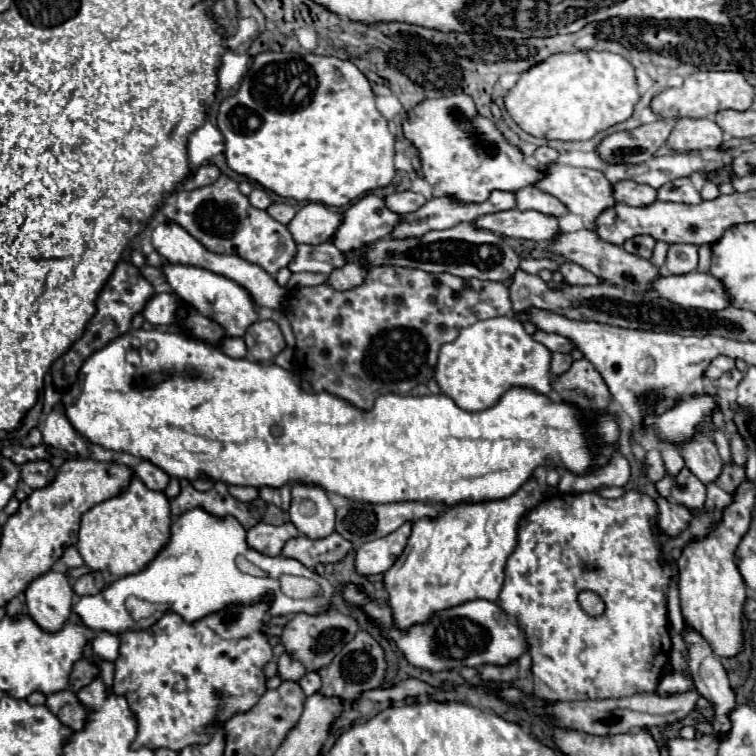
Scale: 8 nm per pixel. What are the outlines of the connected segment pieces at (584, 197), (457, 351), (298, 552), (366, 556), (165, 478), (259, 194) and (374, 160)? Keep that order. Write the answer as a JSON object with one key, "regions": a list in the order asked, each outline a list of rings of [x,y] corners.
{"regions":[[[[550,164],[546,166],[548,168],[548,174],[536,184],[538,188],[542,188],[544,192],[556,196],[558,200],[562,200],[568,210],[576,216],[582,218],[584,226],[588,230],[596,230],[596,220],[598,216],[616,206],[616,200],[614,200],[614,186],[606,180],[606,176],[598,170],[590,170],[590,168],[572,168],[572,166],[564,166],[564,164]]],[[[498,316],[498,318],[490,318],[490,320],[480,320],[468,328],[462,328],[460,336],[454,342],[444,344],[440,350],[440,356],[438,356],[438,366],[436,366],[434,378],[440,386],[440,390],[446,396],[450,396],[462,410],[480,412],[480,410],[494,406],[500,400],[500,396],[512,386],[526,386],[536,392],[550,394],[552,392],[550,360],[552,360],[552,352],[544,344],[536,342],[524,330],[524,324],[520,320],[508,318],[508,316]]],[[[332,532],[330,536],[320,538],[320,540],[312,540],[306,536],[290,538],[284,544],[280,556],[294,558],[306,568],[316,568],[316,564],[328,564],[328,562],[342,560],[350,548],[352,544],[348,540],[344,540],[338,532]]],[[[404,524],[390,536],[366,542],[354,558],[354,568],[362,576],[378,576],[384,574],[400,556],[400,552],[406,546],[406,540],[410,536],[412,524]]],[[[140,462],[136,468],[134,468],[134,472],[136,472],[136,476],[150,488],[150,490],[154,490],[154,492],[164,492],[166,490],[166,486],[168,486],[168,482],[170,482],[170,476],[162,470],[162,468],[158,468],[158,466],[154,466],[154,464],[150,464],[150,462]]],[[[254,188],[252,194],[250,194],[248,198],[250,198],[250,204],[252,204],[254,208],[258,208],[258,210],[268,210],[270,204],[272,204],[272,200],[270,200],[270,196],[268,196],[266,190],[258,190],[258,188]]],[[[262,52],[254,58],[240,88],[218,108],[218,128],[226,142],[226,164],[262,188],[296,202],[346,206],[394,178],[394,136],[374,106],[374,92],[366,76],[350,62],[334,56]]]]}

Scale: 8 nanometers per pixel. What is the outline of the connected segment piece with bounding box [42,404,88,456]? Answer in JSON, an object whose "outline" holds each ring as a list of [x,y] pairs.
{"outline":[[[56,404],[54,410],[46,416],[44,426],[42,426],[42,436],[48,446],[66,450],[70,454],[80,454],[88,456],[88,448],[84,438],[74,430],[70,420],[66,418],[66,410],[62,404]]]}

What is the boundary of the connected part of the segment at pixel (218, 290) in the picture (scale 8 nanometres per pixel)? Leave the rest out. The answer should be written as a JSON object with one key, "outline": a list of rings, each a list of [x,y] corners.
{"outline":[[[176,264],[176,266],[162,268],[162,272],[166,274],[166,280],[172,286],[172,290],[186,304],[192,304],[200,314],[218,322],[228,336],[244,336],[246,330],[258,320],[258,312],[256,312],[258,308],[254,306],[250,292],[244,286],[240,286],[238,282],[234,282],[226,276],[220,276],[220,274],[214,274],[210,270],[204,270],[204,268],[196,268],[196,266]]]}

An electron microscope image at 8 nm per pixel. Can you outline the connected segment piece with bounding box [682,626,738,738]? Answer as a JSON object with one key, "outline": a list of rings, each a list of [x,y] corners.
{"outline":[[[684,626],[682,630],[682,636],[688,644],[688,650],[690,650],[690,670],[692,670],[692,678],[694,678],[694,686],[696,690],[714,706],[714,722],[712,722],[712,728],[714,728],[714,734],[718,738],[724,738],[730,728],[732,728],[732,722],[730,722],[730,714],[736,710],[736,694],[730,686],[730,680],[728,680],[728,674],[722,666],[722,662],[710,652],[710,648],[706,648],[706,642],[702,640],[702,636],[698,636],[696,632],[692,632],[688,626]]]}

